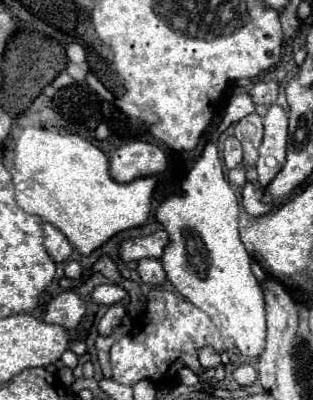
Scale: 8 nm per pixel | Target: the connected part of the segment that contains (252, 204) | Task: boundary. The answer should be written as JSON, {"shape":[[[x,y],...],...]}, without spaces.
{"shape":[[[246,183],[246,185],[244,185],[244,189],[242,189],[242,207],[246,209],[246,213],[248,213],[248,215],[252,215],[252,217],[258,217],[258,215],[268,213],[268,211],[272,209],[272,205],[262,203],[258,195],[254,197],[254,193],[256,193],[256,191],[250,191],[250,189],[248,189],[248,185],[254,185],[254,183]]]}

